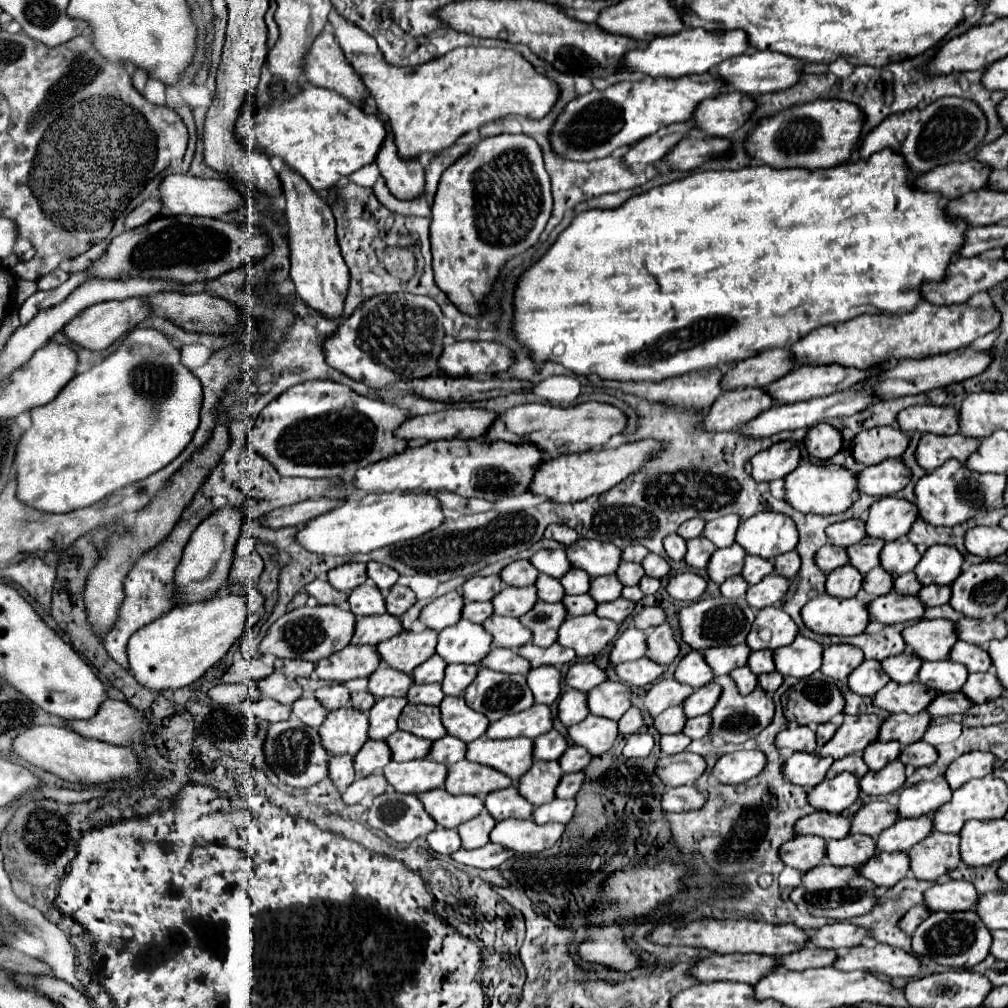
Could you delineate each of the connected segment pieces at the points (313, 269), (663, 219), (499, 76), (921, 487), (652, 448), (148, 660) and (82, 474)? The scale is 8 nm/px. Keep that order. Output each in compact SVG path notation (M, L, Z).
M285 166L285 170L279 174L279 180L283 184L283 194L287 200L285 216L289 226L291 248L289 276L295 284L295 290L311 308L319 310L321 314L329 318L339 316L349 288L349 270L335 238L335 216L329 204L319 198L301 176L295 176L291 168Z
M883 150L873 154L869 160L857 160L855 164L847 162L819 172L803 168L775 170L767 166L693 172L681 180L651 188L645 194L631 196L619 208L585 210L577 214L551 248L517 278L513 290L513 338L529 350L529 356L537 364L537 372L541 370L541 364L555 362L577 376L597 374L603 380L663 382L689 372L715 368L719 362L739 362L769 348L789 348L815 328L833 322L847 322L861 314L907 314L921 300L921 284L929 280L935 282L945 276L951 258L957 256L963 246L963 232L967 230L965 222L947 220L943 204L939 204L939 194L915 190L911 186L913 178L915 176L907 170L903 156Z
M335 8L327 20L347 62L353 64L353 70L369 88L379 112L387 116L401 158L417 158L421 152L441 152L465 132L477 130L505 114L543 118L559 98L557 84L539 74L515 50L457 48L443 58L413 68L399 68L387 64L375 40L339 16Z
M949 460L947 464L927 472L915 486L915 498L919 516L933 526L955 526L963 524L983 510L991 510L997 502L1001 502L1003 492L1007 488L1007 478L995 474L979 474L967 470L961 462Z
M643 440L635 444L623 444L615 450L599 450L599 452L583 452L583 454L567 454L567 456L555 456L551 460L545 460L539 464L539 468L533 474L533 480L529 484L529 492L537 496L547 496L551 502L579 502L595 494L607 492L607 488L619 484L625 480L631 472L637 472L643 460L647 456L651 458L655 452L659 452L661 446L653 440Z
M249 590L245 596L225 592L221 596L215 596L213 600L207 600L207 602L175 606L171 612L167 612L159 620L153 620L151 624L143 626L139 632L135 632L135 636L129 638L129 646L127 646L129 670L135 676L135 680L149 690L161 692L161 690L185 688L185 686L193 684L195 680L199 680L211 666L215 666L227 654L227 650L243 636L243 632L247 628L249 614L253 610L257 612L261 608L263 608L263 596L257 590Z
M133 328L121 342L121 346L109 354L103 362L99 362L97 366L93 366L91 370L83 372L83 374L77 374L59 394L55 400L51 400L49 404L45 406L39 406L39 408L33 408L31 410L31 418L33 418L33 424L31 428L21 436L19 444L17 444L17 456L15 456L15 474L17 474L17 494L19 494L19 500L23 500L25 504L31 504L33 508L39 508L43 512L71 512L71 510L77 510L77 508L85 508L85 506L91 506L99 500L103 500L105 496L113 494L115 490L121 490L133 482L139 482L147 476L151 476L153 472L161 470L163 466L167 466L171 460L175 460L183 448L191 442L197 426L199 426L199 410L201 410L201 398L203 398L203 390L201 390L201 382L199 378L183 366L181 362L181 352L179 348L159 330L155 328Z

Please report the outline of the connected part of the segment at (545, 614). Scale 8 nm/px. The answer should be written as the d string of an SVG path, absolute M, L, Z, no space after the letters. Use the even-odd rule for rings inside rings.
M539 600L535 608L531 608L531 612L519 618L519 622L533 632L531 642L535 642L541 648L547 648L557 642L557 630L565 618L567 618L567 610L561 602L549 604Z

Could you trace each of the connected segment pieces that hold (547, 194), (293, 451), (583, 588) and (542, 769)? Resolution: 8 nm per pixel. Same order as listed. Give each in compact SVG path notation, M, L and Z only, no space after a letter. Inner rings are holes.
M499 134L479 142L469 154L449 166L435 194L431 216L431 252L437 286L469 316L481 314L481 300L491 290L499 268L515 254L531 248L551 216L551 186L543 166L541 148L525 134Z
M309 380L287 388L271 404L267 404L249 432L249 446L253 452L259 452L267 462L271 462L281 476L305 476L305 478L349 478L359 468L389 458L397 452L403 452L407 442L399 440L393 432L395 428L409 418L407 410L397 408L375 398L361 396L349 386L343 386L333 380Z
M571 568L563 578L561 584L565 588L565 594L587 594L589 586L591 586L591 578L587 576L587 572L581 572L577 568Z
M541 760L541 762L531 764L531 768L519 778L517 790L533 806L541 806L555 798L555 786L559 784L561 776L563 772L559 768L559 762Z

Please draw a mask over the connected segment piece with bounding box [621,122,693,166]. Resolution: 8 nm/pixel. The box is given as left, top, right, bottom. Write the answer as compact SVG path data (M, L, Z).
M689 122L683 124L673 124L667 128L661 128L659 132L645 136L643 140L639 140L637 144L633 144L623 156L621 160L627 166L633 164L655 164L657 160L661 160L693 126Z

